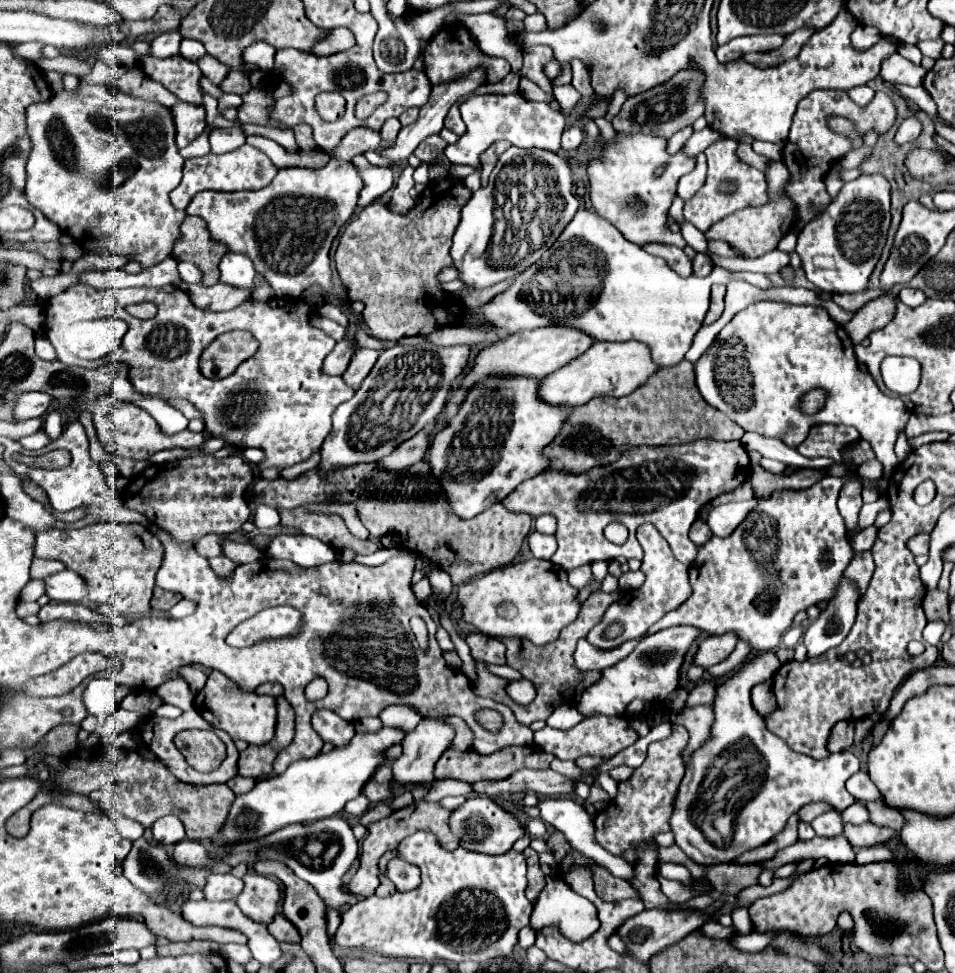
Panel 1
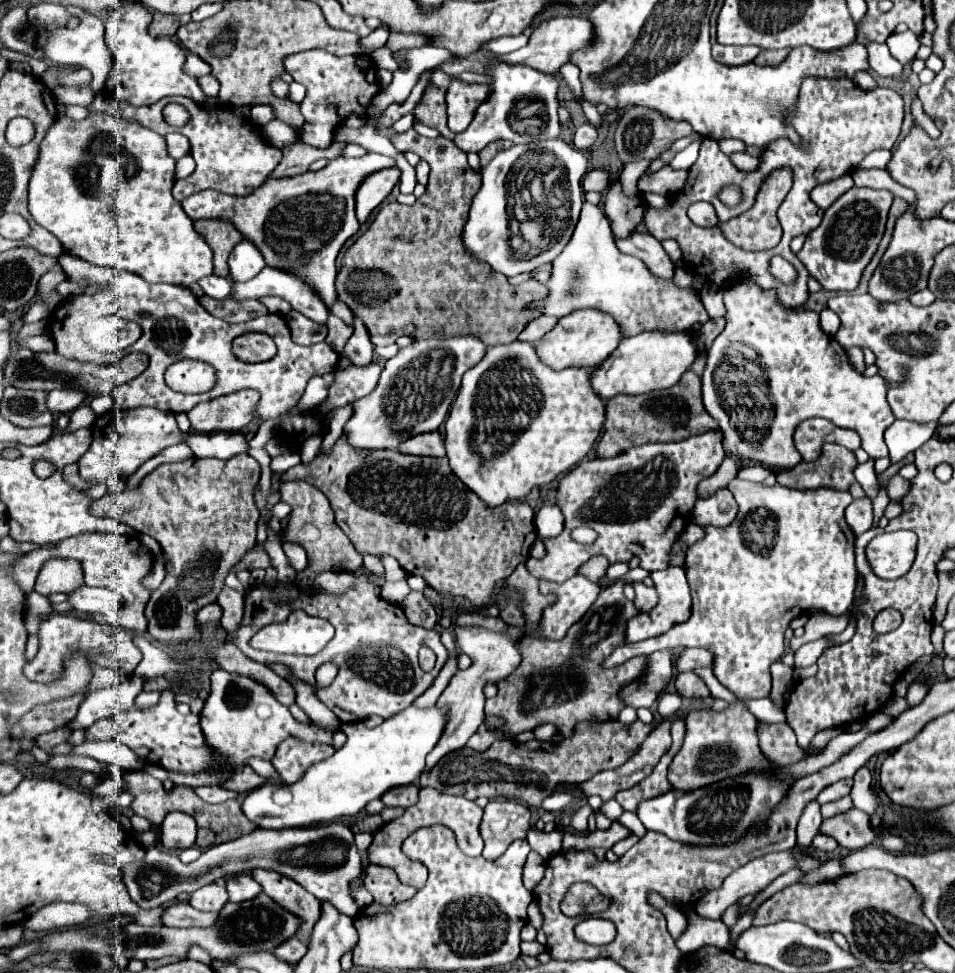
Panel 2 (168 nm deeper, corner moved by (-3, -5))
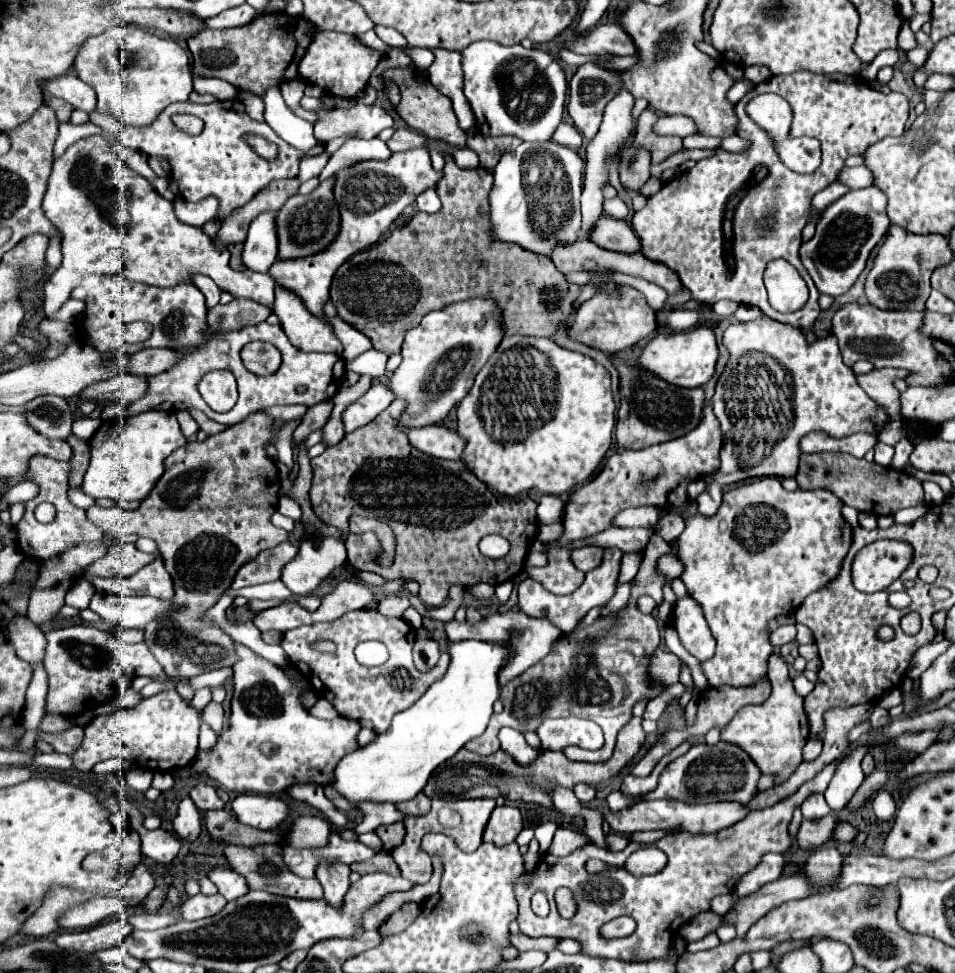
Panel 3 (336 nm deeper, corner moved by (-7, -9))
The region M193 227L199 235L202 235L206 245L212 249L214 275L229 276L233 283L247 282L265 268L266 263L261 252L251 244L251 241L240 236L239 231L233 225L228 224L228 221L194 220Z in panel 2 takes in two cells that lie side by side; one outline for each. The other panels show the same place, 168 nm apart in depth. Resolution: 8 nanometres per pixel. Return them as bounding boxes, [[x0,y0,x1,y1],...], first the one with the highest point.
[[193,220,244,276],[228,239,266,282]]

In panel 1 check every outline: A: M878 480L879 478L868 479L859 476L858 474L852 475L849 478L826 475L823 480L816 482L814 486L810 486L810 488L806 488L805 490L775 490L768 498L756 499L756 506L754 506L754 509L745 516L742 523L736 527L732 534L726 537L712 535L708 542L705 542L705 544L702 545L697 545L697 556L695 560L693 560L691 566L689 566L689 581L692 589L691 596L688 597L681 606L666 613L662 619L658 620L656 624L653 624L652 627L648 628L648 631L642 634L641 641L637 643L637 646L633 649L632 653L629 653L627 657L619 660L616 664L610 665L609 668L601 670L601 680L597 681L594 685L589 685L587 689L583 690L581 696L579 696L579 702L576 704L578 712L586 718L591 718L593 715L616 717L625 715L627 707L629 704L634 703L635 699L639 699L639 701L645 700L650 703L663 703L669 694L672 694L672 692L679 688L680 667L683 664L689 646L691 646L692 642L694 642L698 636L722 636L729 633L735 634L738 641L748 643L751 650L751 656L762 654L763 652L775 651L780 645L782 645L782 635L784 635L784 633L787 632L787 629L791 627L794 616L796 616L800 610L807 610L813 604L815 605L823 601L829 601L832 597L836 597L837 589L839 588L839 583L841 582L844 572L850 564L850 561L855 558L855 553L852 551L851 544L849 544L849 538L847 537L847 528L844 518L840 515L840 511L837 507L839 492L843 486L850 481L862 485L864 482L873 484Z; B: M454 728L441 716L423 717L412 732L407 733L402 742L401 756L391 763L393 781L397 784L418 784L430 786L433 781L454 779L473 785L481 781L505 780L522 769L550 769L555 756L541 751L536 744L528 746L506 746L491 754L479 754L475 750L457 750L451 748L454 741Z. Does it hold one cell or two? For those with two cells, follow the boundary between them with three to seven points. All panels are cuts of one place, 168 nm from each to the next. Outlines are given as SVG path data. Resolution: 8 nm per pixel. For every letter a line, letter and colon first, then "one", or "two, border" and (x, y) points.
A: two, border (702, 635), (692, 625), (675, 625), (651, 632), (642, 638)
B: two, border (449, 746), (435, 762), (433, 769), (434, 780)

